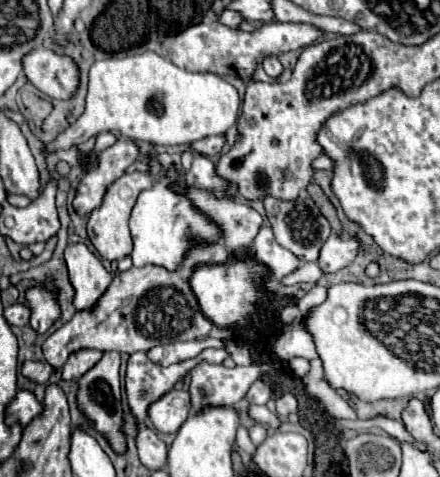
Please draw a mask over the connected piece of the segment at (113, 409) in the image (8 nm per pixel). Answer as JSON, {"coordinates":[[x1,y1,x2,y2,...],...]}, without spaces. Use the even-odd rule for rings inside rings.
{"coordinates":[[103,352,103,358,97,362,97,366,93,366,93,370,89,370,87,374,83,374,77,380,77,408,87,418,89,426,107,438,107,442,109,442,109,446,113,448,115,454,125,454,127,452,127,436,121,432,121,428,123,428,123,406,121,406,119,364,121,364,119,362,119,352]]}

